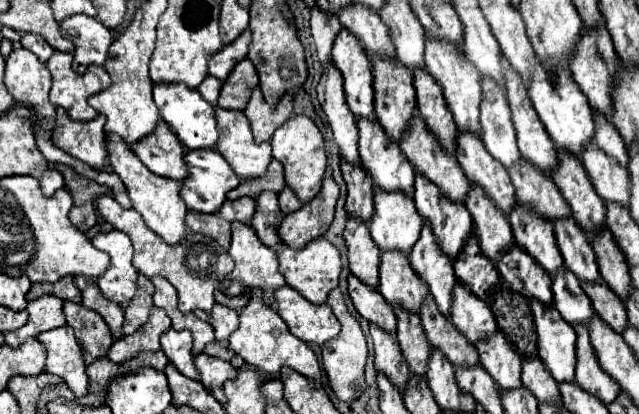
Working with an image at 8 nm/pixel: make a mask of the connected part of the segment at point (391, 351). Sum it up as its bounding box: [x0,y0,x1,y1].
[370,326,410,392]

